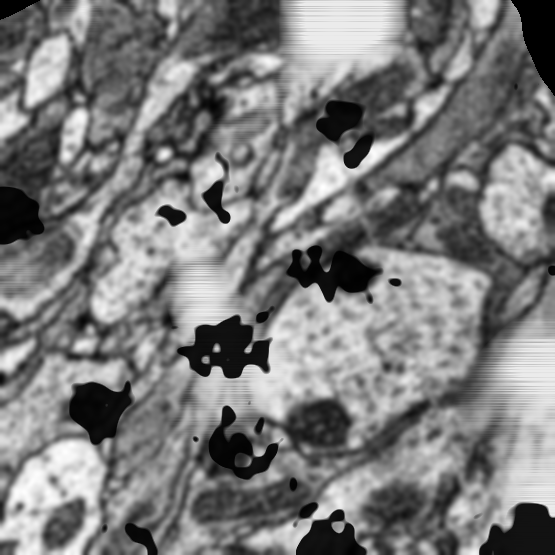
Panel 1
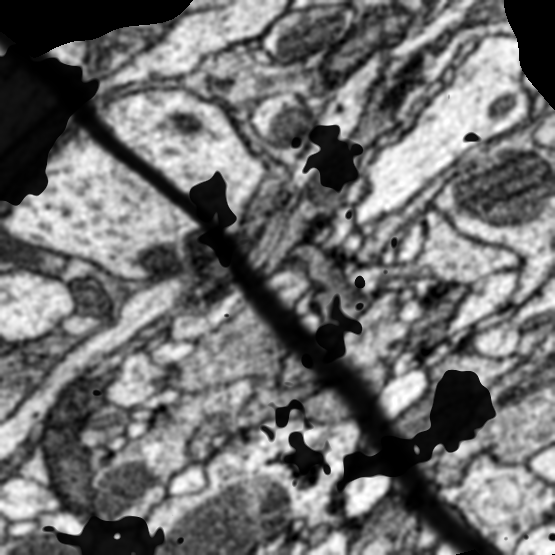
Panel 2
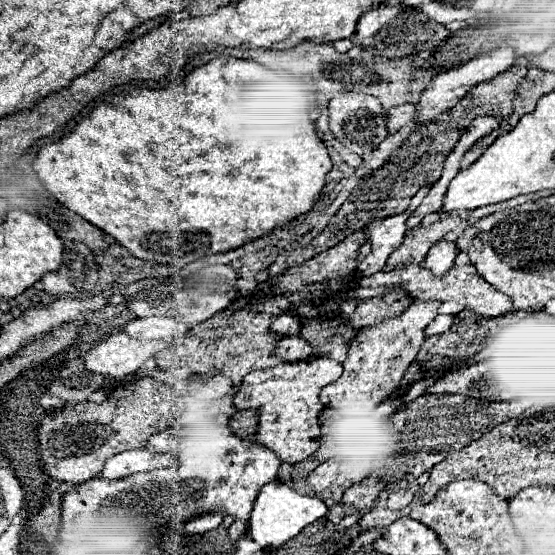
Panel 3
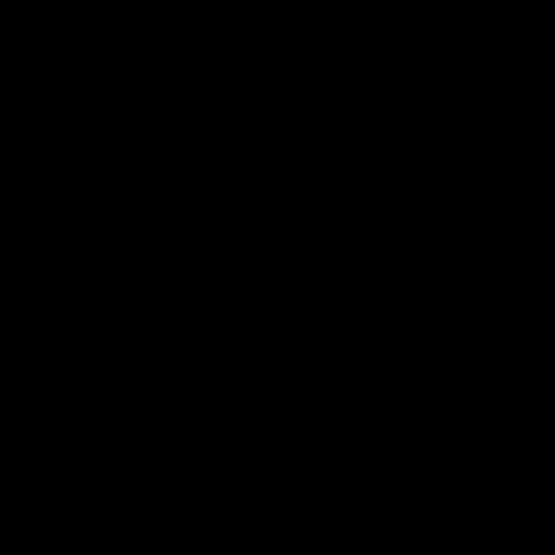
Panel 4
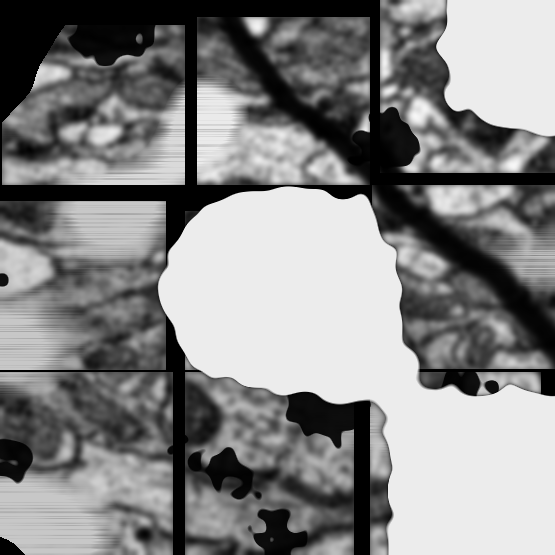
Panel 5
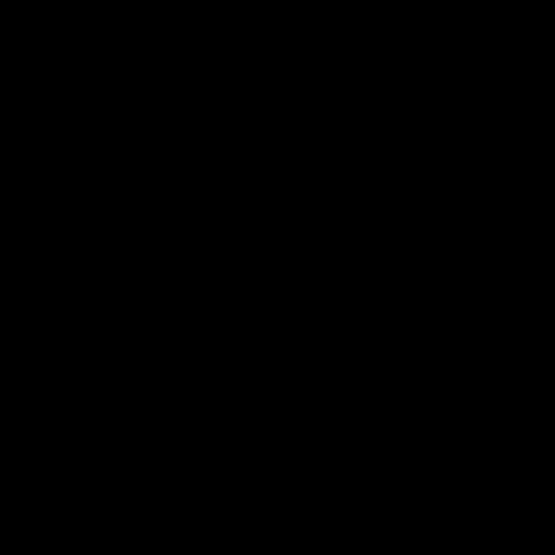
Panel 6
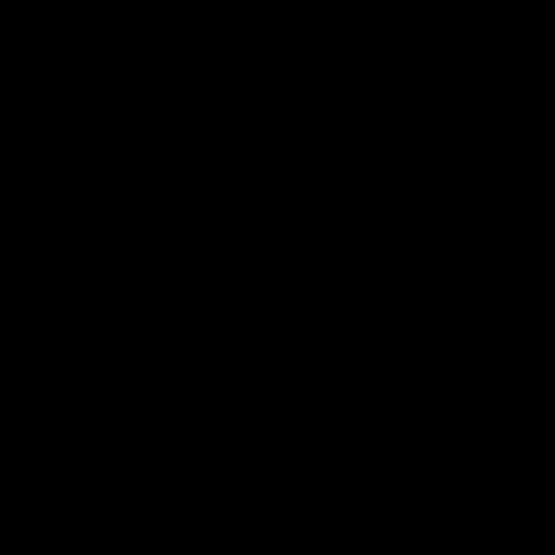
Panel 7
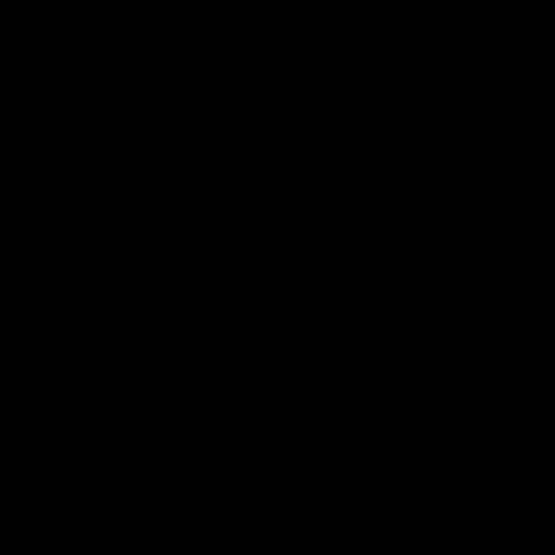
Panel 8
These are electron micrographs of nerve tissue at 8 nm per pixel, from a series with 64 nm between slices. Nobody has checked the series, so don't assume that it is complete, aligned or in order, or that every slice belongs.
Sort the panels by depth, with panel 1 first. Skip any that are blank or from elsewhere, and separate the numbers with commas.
1, 5, 3, 2

